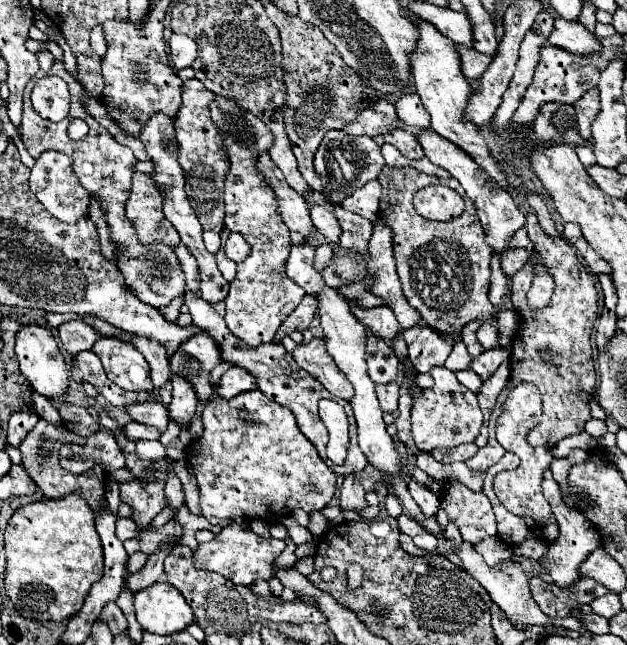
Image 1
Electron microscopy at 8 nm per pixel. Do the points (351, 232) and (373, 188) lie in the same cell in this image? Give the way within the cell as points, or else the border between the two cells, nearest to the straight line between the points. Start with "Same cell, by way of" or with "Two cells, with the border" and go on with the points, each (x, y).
Two cells, with the border (341, 204), (345, 210), (361, 215), (373, 224)

